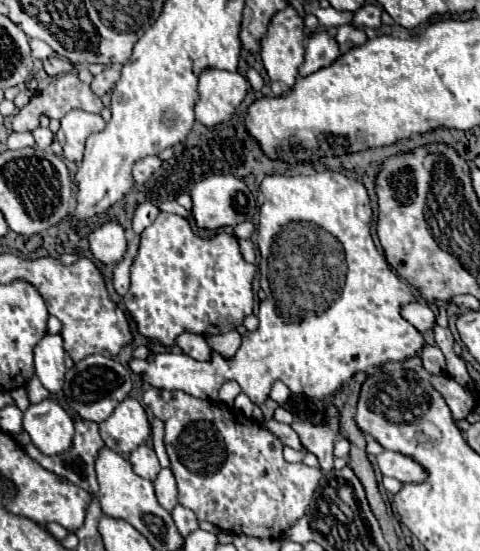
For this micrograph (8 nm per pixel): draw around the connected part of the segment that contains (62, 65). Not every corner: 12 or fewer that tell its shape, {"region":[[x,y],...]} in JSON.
{"region":[[51,58],[47,72],[53,76],[69,72],[75,64],[67,60]]}

